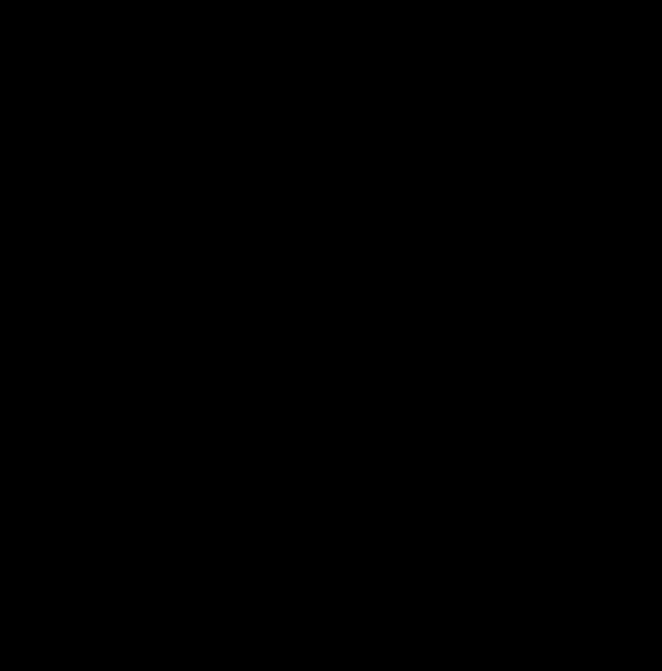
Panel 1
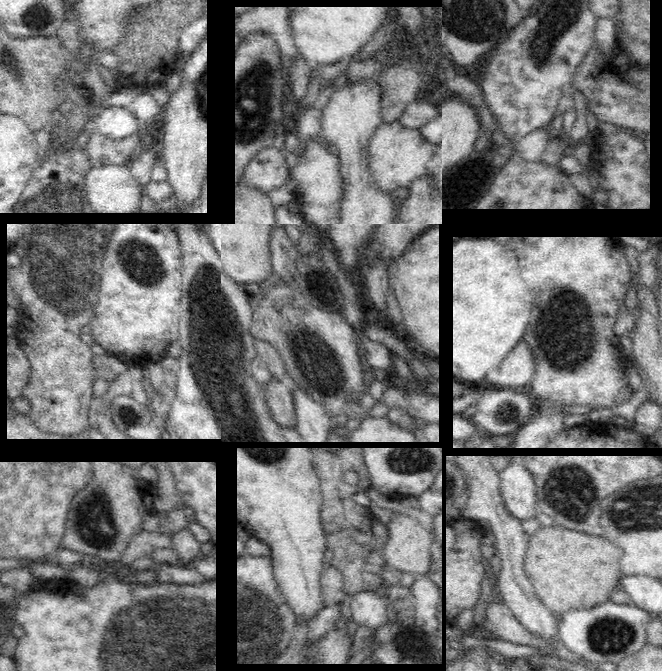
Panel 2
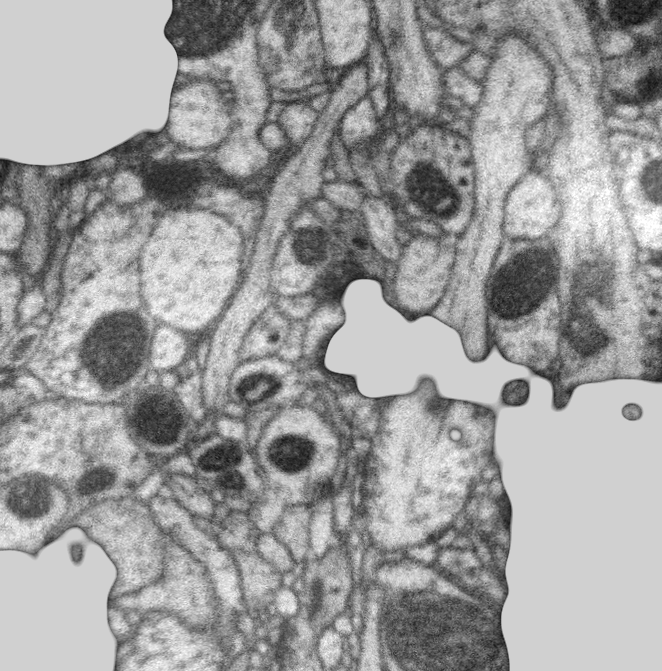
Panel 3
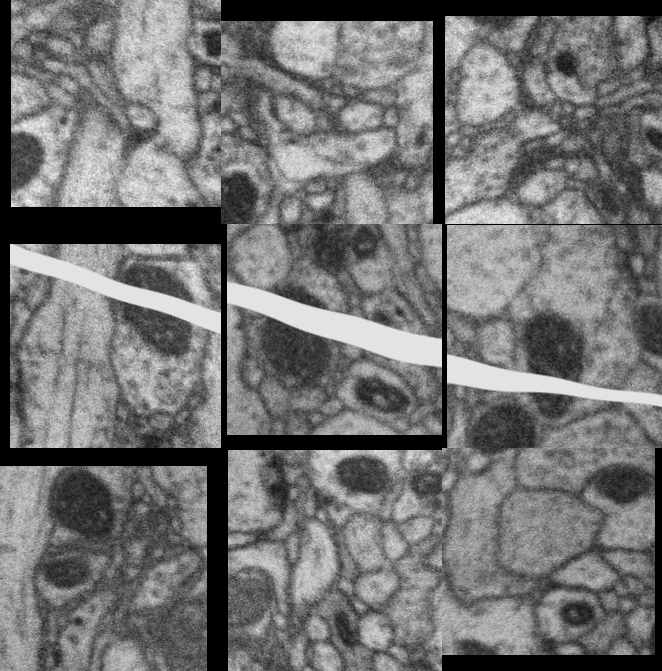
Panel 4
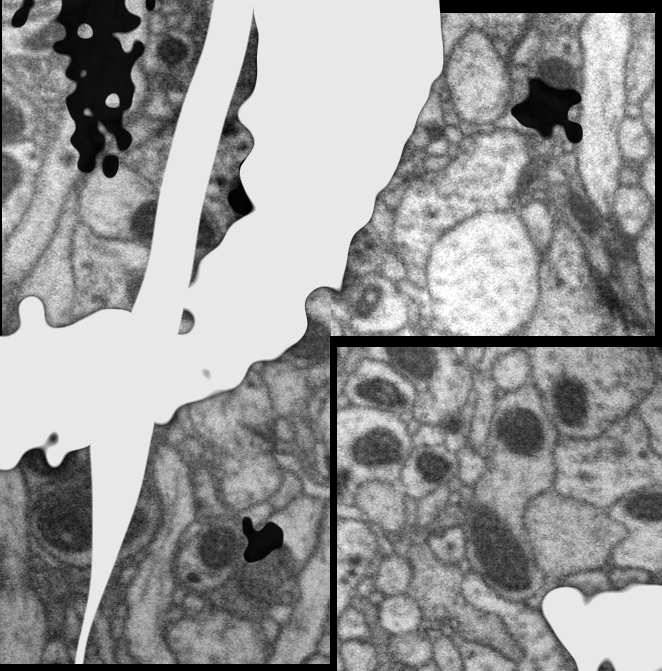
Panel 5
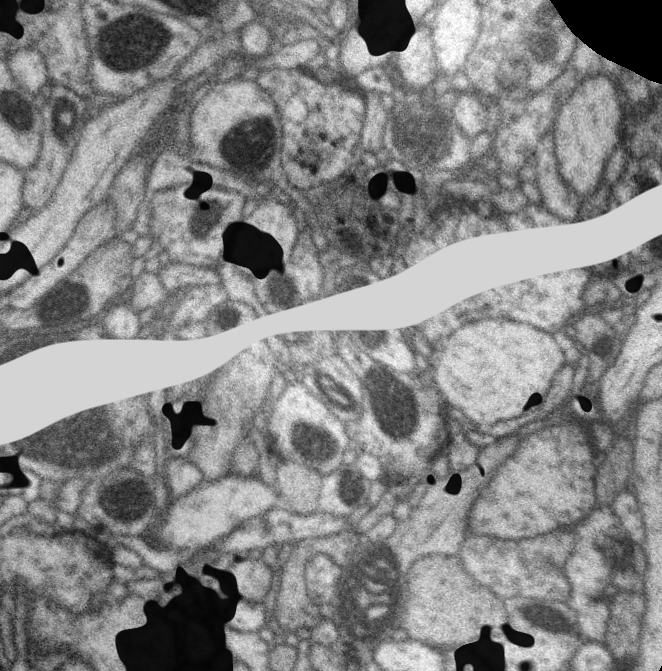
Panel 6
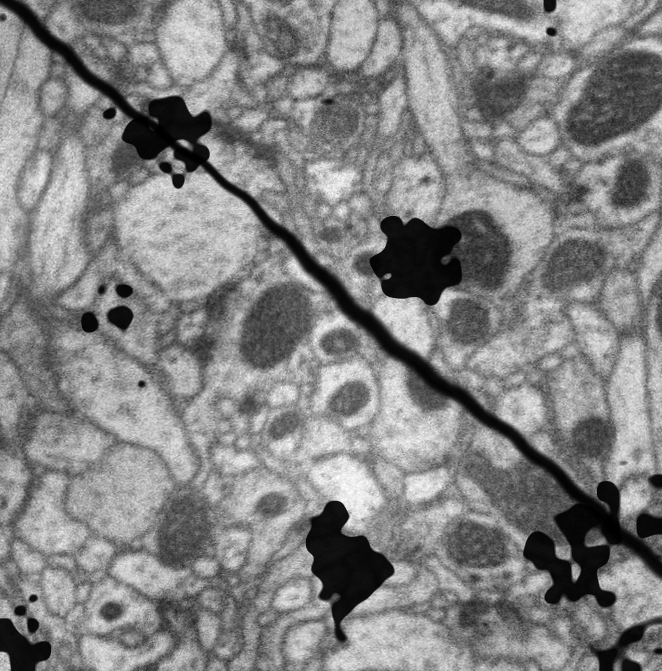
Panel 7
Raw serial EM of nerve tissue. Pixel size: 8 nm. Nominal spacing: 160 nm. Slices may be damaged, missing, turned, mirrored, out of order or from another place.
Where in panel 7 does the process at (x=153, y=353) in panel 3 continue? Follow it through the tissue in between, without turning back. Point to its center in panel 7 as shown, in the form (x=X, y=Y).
(x=181, y=369)

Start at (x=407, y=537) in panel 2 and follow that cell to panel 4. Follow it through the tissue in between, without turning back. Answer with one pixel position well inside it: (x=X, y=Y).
(x=361, y=534)

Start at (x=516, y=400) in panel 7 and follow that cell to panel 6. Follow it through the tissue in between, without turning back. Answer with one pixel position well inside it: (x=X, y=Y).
(x=121, y=325)

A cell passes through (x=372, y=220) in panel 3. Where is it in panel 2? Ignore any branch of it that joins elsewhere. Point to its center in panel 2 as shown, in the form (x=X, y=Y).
(x=282, y=253)

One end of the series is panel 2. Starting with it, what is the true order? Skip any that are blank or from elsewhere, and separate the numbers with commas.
2, 3, 4, 5, 6, 7

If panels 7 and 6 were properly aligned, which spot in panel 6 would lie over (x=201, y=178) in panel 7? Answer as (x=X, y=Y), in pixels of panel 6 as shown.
(x=521, y=325)

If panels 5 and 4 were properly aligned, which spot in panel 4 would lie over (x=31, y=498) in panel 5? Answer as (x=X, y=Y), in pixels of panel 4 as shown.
(x=48, y=535)

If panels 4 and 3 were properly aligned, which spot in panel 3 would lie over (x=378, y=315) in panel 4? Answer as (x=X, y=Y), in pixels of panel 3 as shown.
(x=280, y=329)

